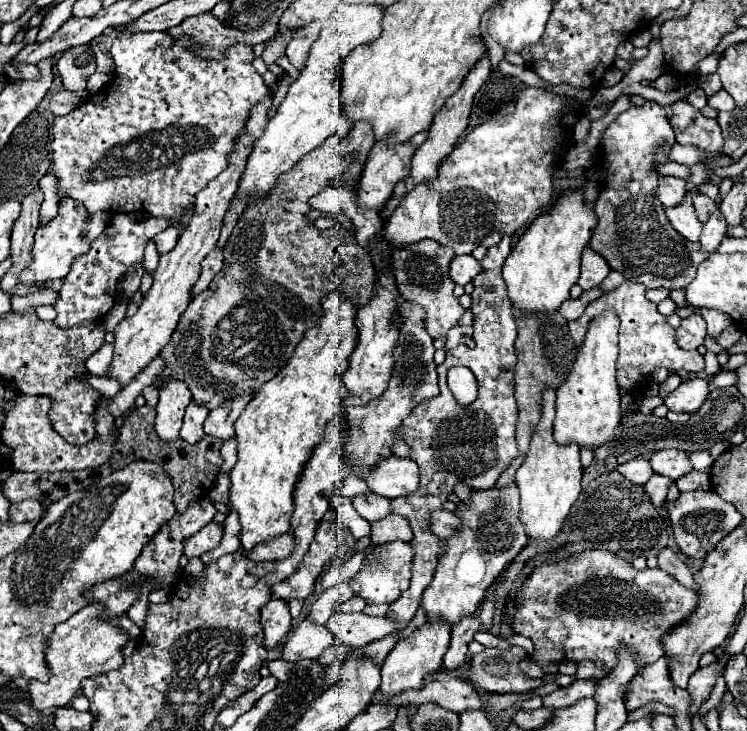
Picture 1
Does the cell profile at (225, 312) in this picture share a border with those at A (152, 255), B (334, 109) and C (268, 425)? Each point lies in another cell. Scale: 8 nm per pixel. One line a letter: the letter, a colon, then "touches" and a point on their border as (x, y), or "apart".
A: apart
B: touches (289, 171)
C: touches (307, 331)

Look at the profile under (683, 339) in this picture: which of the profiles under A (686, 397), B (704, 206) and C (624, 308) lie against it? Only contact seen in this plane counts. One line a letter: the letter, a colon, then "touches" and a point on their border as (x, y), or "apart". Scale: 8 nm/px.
A: apart
B: apart
C: touches (679, 344)

